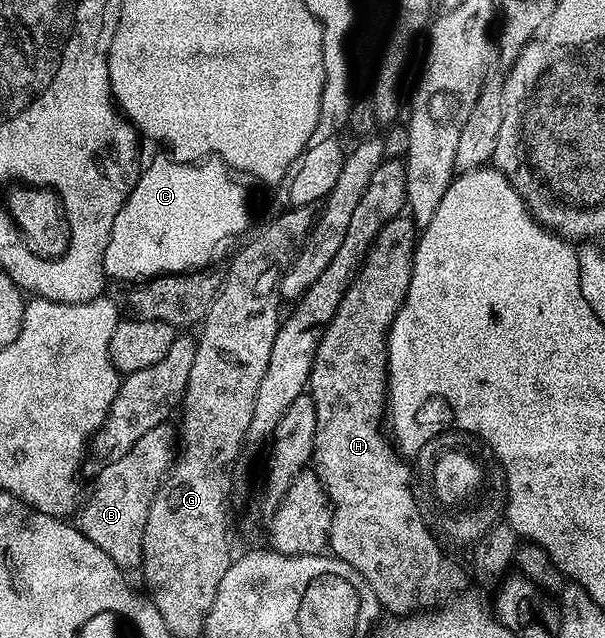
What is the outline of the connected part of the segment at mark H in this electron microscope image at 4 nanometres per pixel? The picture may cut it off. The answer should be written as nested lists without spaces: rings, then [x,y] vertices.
[[[408,214],[390,218],[390,222],[378,230],[354,282],[350,282],[342,294],[334,318],[330,318],[320,333],[307,386],[318,414],[310,464],[330,505],[327,547],[331,555],[362,574],[370,590],[374,590],[381,609],[396,618],[432,610],[453,599],[458,568],[457,561],[448,555],[441,541],[435,540],[431,530],[423,525],[421,505],[416,504],[416,496],[412,493],[414,481],[408,473],[408,465],[386,435],[386,424],[384,428],[388,399],[388,331],[410,286],[417,239],[418,229]]]

